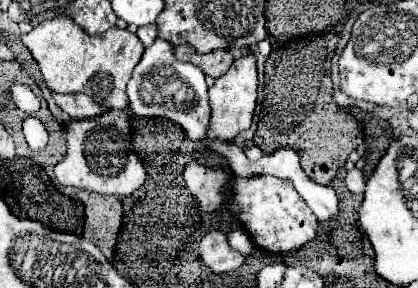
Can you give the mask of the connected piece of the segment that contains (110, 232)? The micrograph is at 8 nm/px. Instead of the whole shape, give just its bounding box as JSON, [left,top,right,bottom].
[65,190,123,260]

